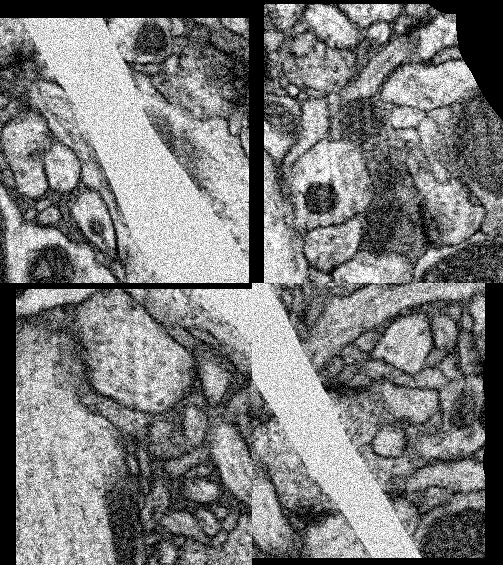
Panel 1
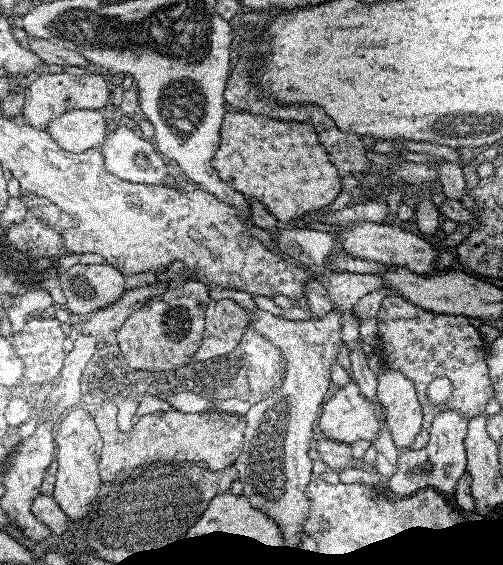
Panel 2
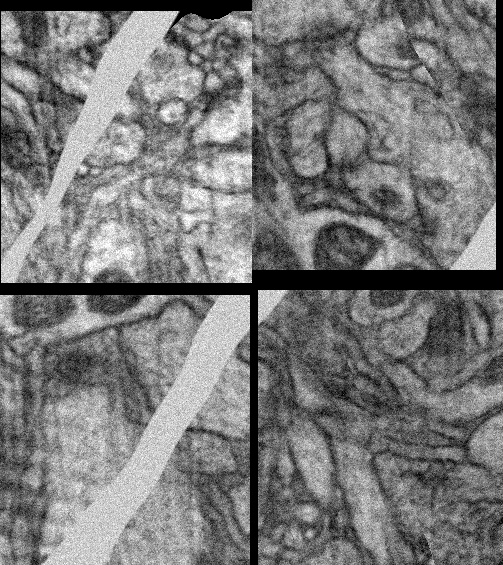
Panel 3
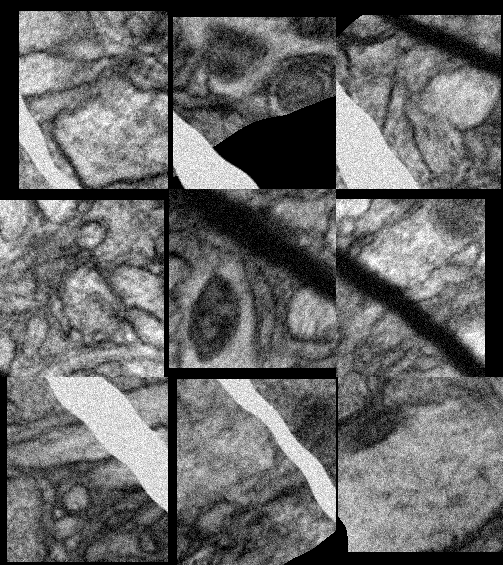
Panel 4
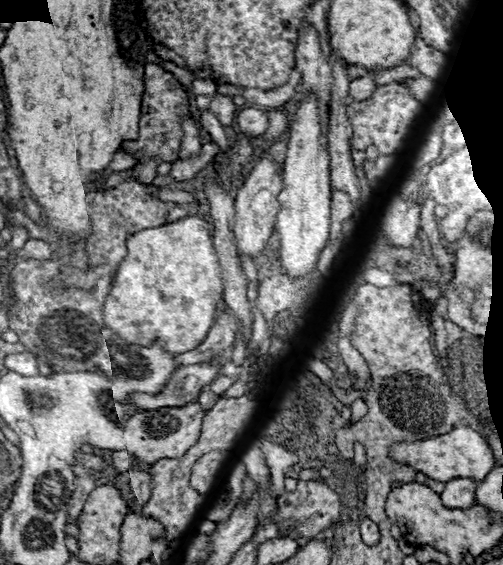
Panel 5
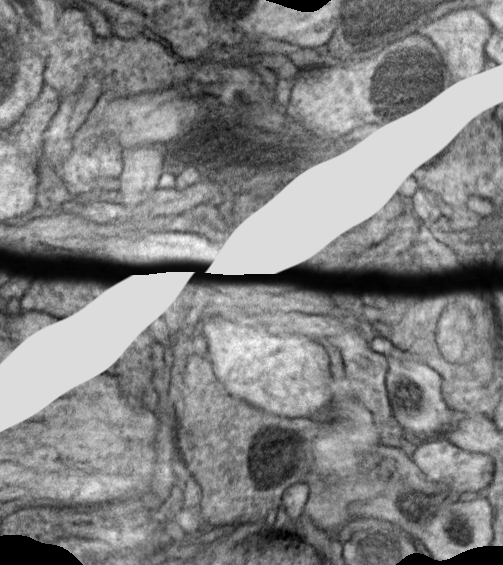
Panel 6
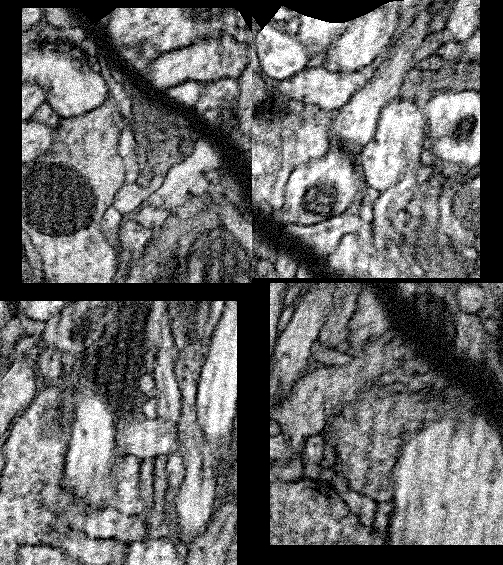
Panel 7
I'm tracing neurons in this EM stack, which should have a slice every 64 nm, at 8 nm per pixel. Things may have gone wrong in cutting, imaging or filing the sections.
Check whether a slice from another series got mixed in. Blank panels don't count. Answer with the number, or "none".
none

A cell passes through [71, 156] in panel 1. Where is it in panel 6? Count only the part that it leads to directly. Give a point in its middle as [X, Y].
[475, 433]

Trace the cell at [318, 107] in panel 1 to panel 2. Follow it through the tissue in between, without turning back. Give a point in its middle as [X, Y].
[103, 322]

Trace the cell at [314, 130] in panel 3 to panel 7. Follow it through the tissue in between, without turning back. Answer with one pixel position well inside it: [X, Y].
[396, 150]

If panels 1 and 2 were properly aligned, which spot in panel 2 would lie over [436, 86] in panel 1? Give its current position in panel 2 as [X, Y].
[78, 460]

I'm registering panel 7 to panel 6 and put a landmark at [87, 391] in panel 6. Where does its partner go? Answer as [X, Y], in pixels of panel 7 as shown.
[414, 464]

